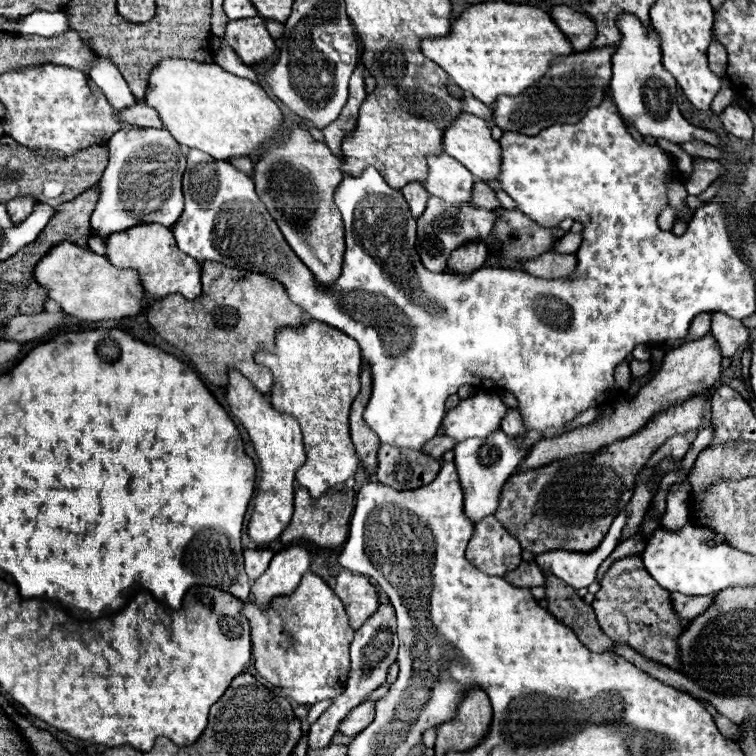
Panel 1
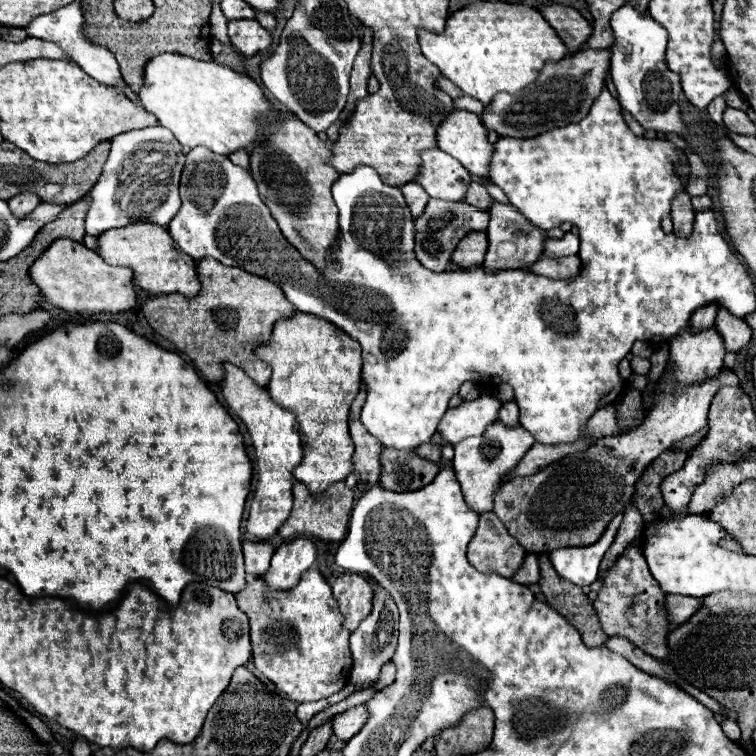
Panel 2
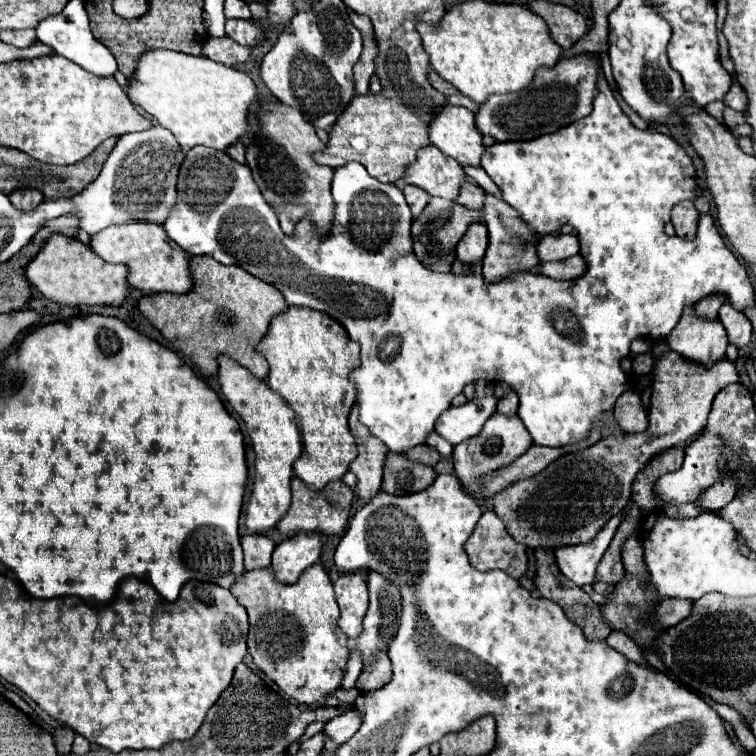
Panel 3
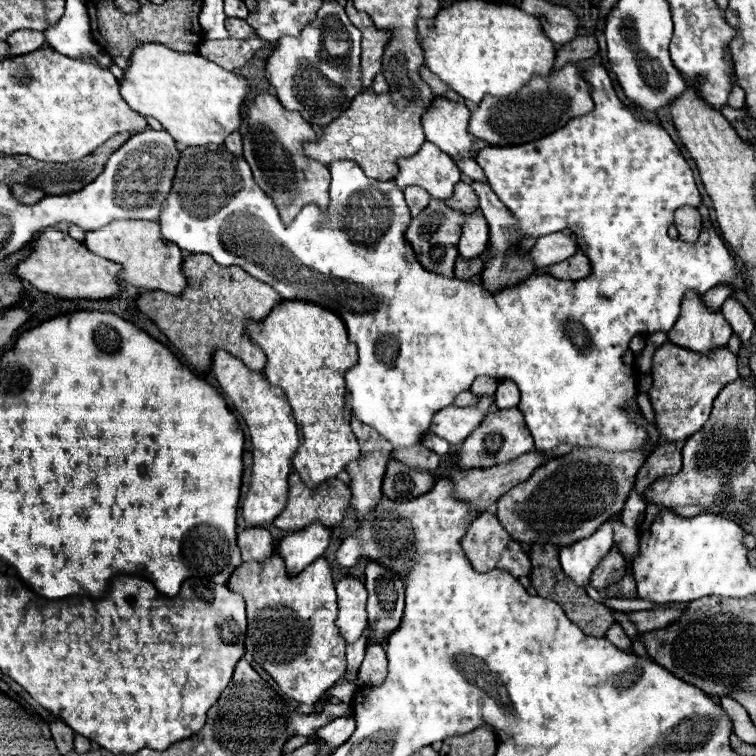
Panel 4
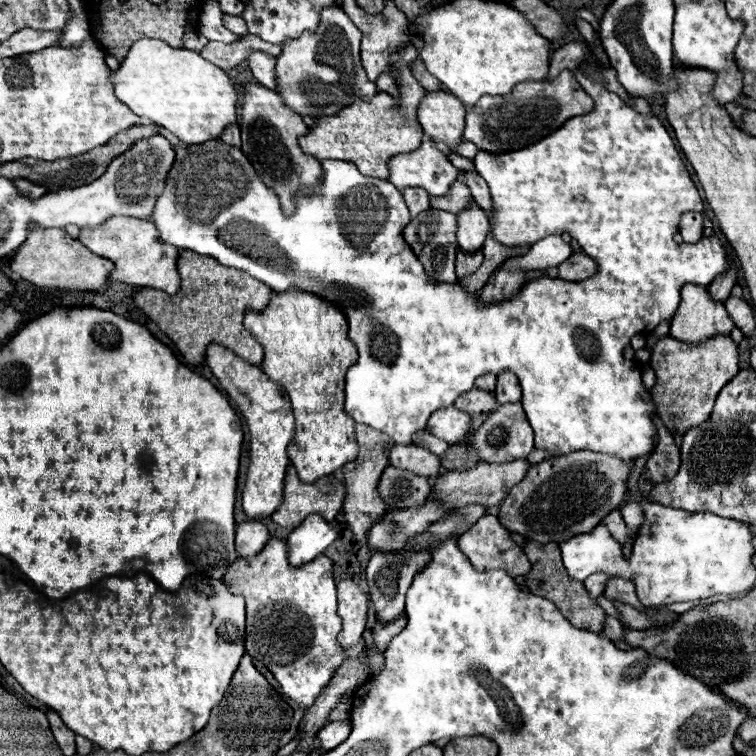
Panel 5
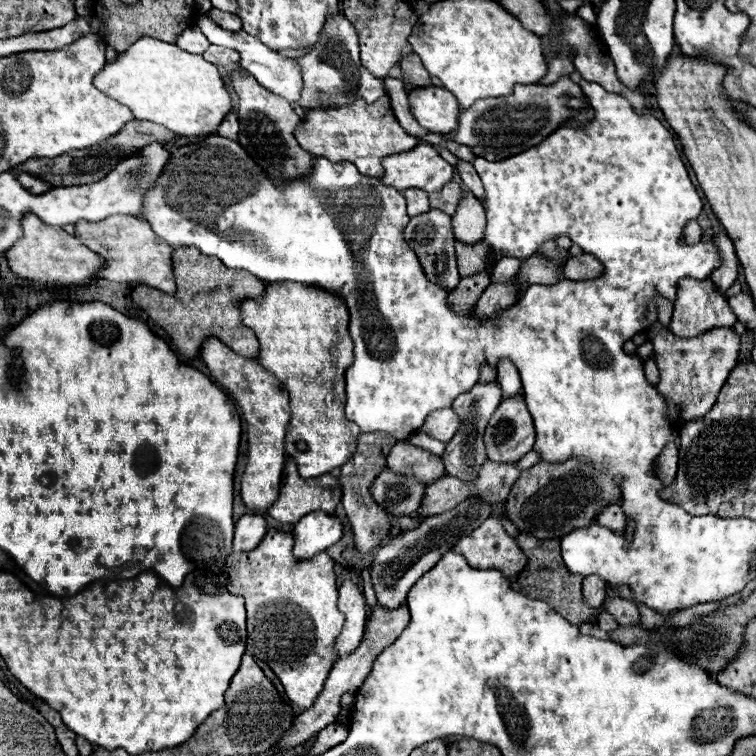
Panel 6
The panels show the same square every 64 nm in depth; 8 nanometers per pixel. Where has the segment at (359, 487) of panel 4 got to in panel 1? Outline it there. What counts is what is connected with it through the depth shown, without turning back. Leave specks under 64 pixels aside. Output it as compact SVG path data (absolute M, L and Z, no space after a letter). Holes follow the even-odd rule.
M364 362L362 364L362 372L360 372L360 382L362 382L362 390L356 396L356 400L352 402L352 410L350 410L350 430L352 430L352 440L356 444L356 452L366 468L366 472L374 474L378 460L376 460L376 452L380 448L380 440L376 438L376 434L372 430L368 430L368 424L364 422L362 414L364 408L370 400L370 390L372 390L372 372L370 372L370 364Z

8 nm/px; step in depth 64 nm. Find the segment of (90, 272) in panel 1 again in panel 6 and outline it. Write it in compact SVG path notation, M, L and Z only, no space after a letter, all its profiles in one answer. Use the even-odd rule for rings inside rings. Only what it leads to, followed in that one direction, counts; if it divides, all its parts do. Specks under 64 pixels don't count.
M28 214L28 218L24 218L22 230L24 230L24 236L16 244L16 250L8 250L4 256L6 256L8 264L10 264L10 270L14 274L26 278L26 280L48 282L48 284L84 286L84 284L96 282L98 272L102 268L106 268L106 262L98 254L88 250L78 238L64 232L62 228L44 226L44 222L40 222L32 214Z

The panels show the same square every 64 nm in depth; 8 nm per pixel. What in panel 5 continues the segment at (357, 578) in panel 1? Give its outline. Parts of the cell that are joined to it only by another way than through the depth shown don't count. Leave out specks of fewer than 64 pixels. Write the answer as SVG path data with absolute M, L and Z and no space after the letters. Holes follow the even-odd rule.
M352 580L338 582L338 616L342 618L338 642L348 650L362 638L368 620L368 596Z

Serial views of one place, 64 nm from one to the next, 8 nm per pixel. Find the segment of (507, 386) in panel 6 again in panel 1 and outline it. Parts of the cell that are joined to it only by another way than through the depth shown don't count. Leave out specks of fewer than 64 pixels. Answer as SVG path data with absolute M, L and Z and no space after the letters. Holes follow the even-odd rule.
M508 410L508 414L506 414L506 418L504 418L504 422L502 422L502 426L500 426L502 430L504 430L504 434L506 436L510 436L510 438L524 438L524 434L526 434L526 426L522 424L522 416L520 416L520 412L518 410Z

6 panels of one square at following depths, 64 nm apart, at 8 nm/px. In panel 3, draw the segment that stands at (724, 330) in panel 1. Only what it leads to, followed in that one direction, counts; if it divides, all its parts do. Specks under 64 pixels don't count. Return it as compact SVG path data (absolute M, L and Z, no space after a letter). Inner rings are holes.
M728 302L720 308L718 320L722 322L722 326L728 334L728 344L734 344L736 348L742 348L750 342L752 326L750 326L748 318L738 310L732 310L732 306L728 306Z

